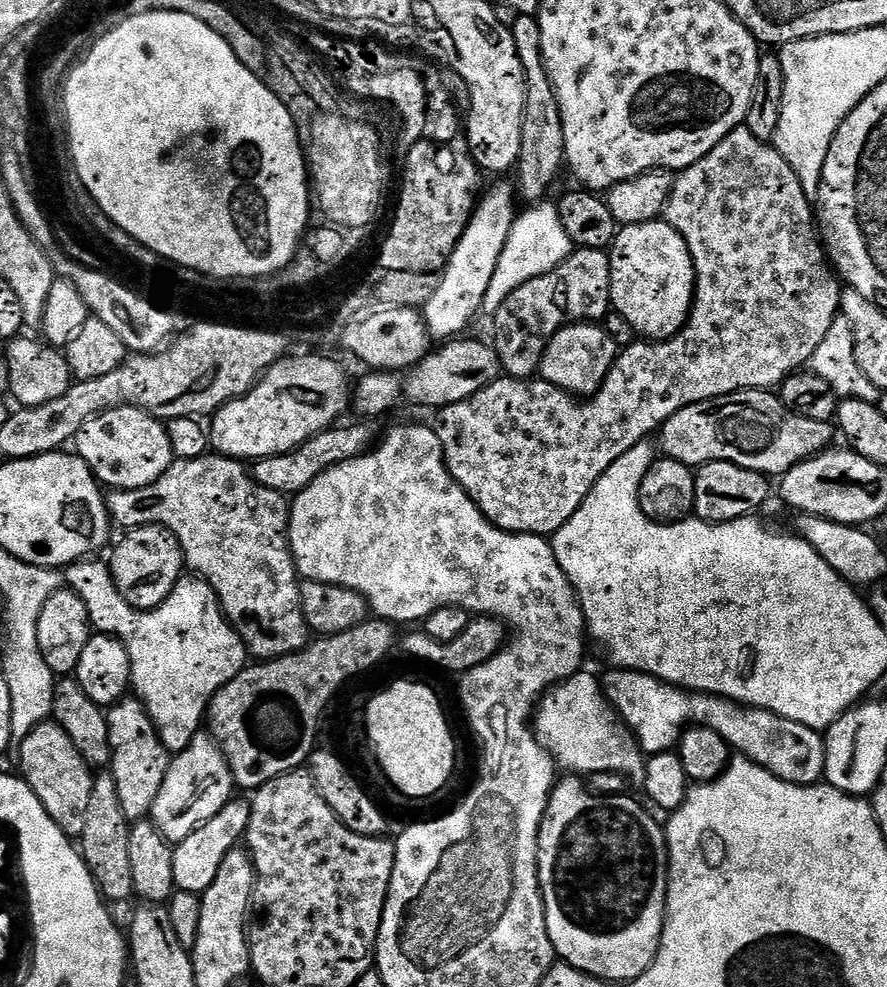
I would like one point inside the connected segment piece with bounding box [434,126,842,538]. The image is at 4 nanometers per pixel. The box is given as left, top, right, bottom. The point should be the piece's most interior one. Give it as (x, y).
(528, 453)

